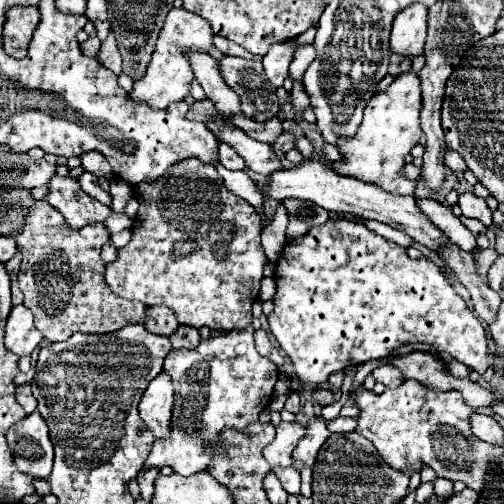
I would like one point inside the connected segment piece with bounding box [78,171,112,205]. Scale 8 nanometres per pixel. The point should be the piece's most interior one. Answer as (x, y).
(89, 183)

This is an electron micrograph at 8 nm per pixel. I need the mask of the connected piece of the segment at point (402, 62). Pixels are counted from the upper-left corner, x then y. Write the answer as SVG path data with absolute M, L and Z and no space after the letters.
M392 55L390 57L390 67L388 67L388 73L390 75L400 75L404 71L410 69L410 59L408 57L400 57L400 55Z

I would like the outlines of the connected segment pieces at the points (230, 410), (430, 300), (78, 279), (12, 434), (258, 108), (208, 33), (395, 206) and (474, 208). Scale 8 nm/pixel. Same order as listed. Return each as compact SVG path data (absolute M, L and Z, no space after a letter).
M236 329L226 335L216 335L204 339L196 349L172 349L164 361L164 371L172 375L174 381L174 407L172 407L172 427L168 439L156 439L146 461L146 467L170 465L180 475L194 475L206 471L216 453L220 451L220 433L226 427L244 429L258 421L258 415L272 401L274 383L278 381L278 367L262 357L254 347L254 329Z
M330 218L324 225L312 227L298 243L284 247L276 263L274 279L274 311L268 315L270 331L292 359L294 373L304 385L322 385L330 373L348 365L410 351L426 351L442 357L444 365L454 357L478 373L488 369L486 331L464 299L454 293L440 267L426 257L412 261L406 249L376 235L362 222Z
M40 199L24 217L22 231L14 233L12 239L22 253L18 287L24 293L24 305L28 305L34 313L34 325L40 329L46 341L58 343L66 341L74 333L112 333L130 323L144 323L148 307L140 301L116 297L104 283L104 261L100 259L100 247L110 239L110 231L104 223L90 223L80 231L72 231L72 227L64 223L64 217L46 199Z
M38 411L14 423L6 433L16 467L34 479L48 479L52 471L54 447L48 437L48 427Z
M224 57L220 61L220 71L226 83L238 93L242 99L242 113L254 119L258 113L276 115L278 99L276 89L268 83L262 61L248 61L242 57Z
M170 9L170 13L166 15L166 21L164 21L164 27L158 35L156 51L152 55L148 71L140 81L134 83L130 97L134 101L148 103L156 109L168 107L174 101L182 101L190 93L190 83L194 81L192 65L188 63L188 55L184 55L184 49L196 47L196 49L208 53L212 47L212 39L214 39L214 31L212 31L212 27L208 27L206 19L202 19L200 15L190 13L186 9Z
M302 161L294 169L282 169L282 171L274 173L268 179L266 193L278 201L282 201L286 197L298 197L304 201L312 201L312 203L324 207L326 211L354 213L356 217L362 217L362 219L376 219L376 221L388 223L394 229L404 231L414 241L420 241L422 245L426 245L434 251L438 251L438 247L444 243L444 233L438 227L434 227L426 215L420 213L414 197L398 197L398 195L392 195L392 193L376 187L376 185L358 181L354 177L336 175L332 171L332 167L328 167L320 161Z
M462 193L458 199L458 205L462 209L462 215L482 221L486 227L492 225L492 209L486 205L482 197L476 197L474 193Z

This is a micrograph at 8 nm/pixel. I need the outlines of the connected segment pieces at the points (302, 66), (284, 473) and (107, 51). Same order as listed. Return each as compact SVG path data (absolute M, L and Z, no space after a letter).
M314 43L300 45L296 49L296 53L294 53L292 63L290 63L290 75L292 75L292 79L300 81L302 75L304 75L304 71L310 67L312 59L316 59L316 47L314 47Z
M274 467L272 471L278 475L278 479L282 481L284 489L286 489L288 493L300 495L300 473L298 473L298 471L294 471L294 469L284 469L284 467Z
M112 33L102 43L98 59L100 59L100 63L104 63L104 67L108 67L110 71L116 71L116 75L122 73L122 59L120 59L120 53L118 53L118 47L116 47L116 39L114 39Z

